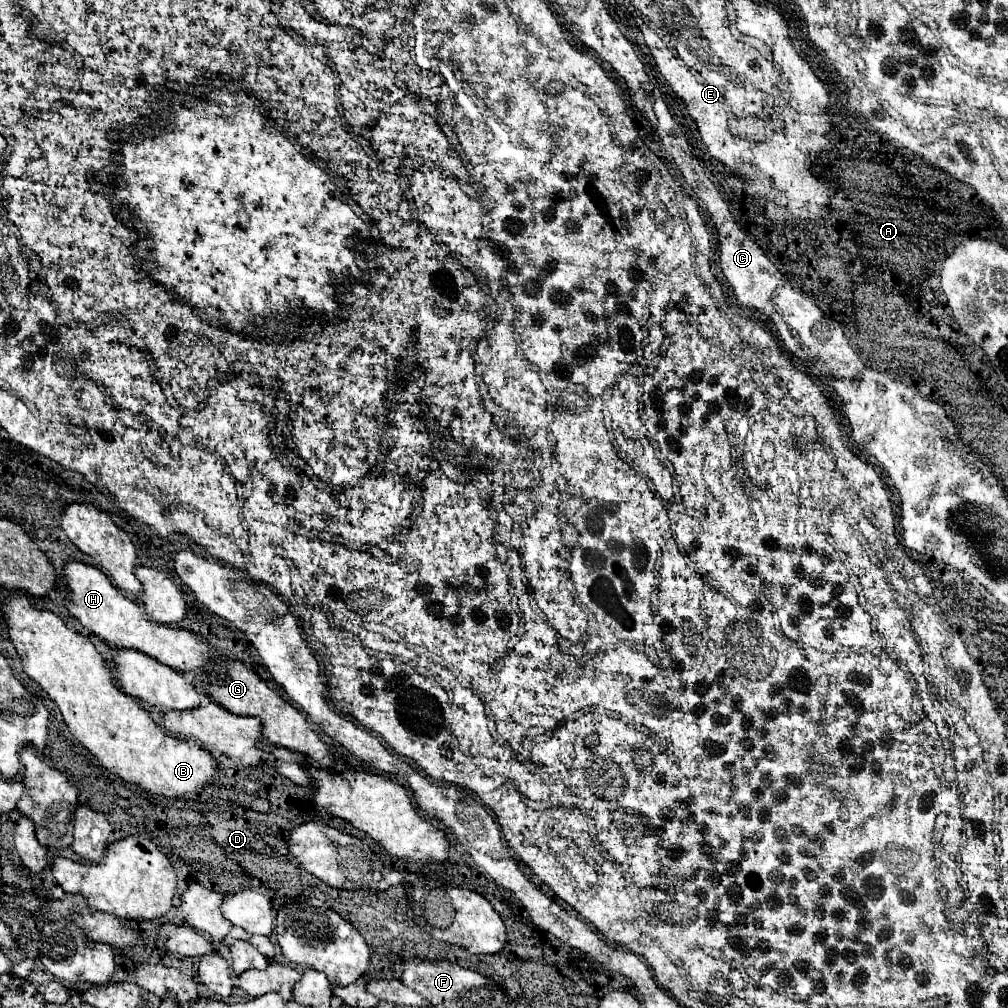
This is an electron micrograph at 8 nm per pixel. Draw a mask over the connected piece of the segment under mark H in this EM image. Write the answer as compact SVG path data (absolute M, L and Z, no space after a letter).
M71 560L63 566L63 578L69 592L69 598L65 598L69 614L77 618L87 630L97 634L101 640L105 640L107 644L115 644L117 648L139 650L179 672L203 672L203 662L207 662L207 658L211 656L211 646L205 638L149 620L143 608L133 600L125 598L121 590L117 590L111 580L93 564Z

